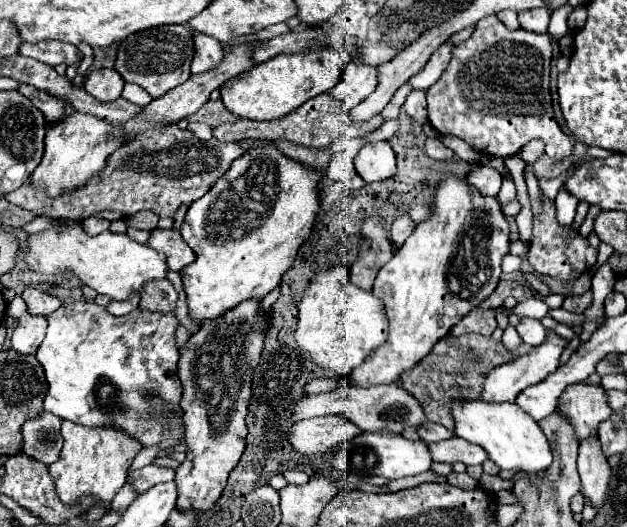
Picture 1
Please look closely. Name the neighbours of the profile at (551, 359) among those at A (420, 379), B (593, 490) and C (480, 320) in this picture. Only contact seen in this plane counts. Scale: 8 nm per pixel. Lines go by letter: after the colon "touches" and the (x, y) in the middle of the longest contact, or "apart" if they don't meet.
A: touches (498, 366)
B: apart
C: apart

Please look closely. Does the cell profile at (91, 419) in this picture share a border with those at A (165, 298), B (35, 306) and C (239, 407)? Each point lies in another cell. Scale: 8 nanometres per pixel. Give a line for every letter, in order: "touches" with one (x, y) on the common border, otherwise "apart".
A: touches (155, 310)
B: touches (54, 310)
C: touches (181, 393)

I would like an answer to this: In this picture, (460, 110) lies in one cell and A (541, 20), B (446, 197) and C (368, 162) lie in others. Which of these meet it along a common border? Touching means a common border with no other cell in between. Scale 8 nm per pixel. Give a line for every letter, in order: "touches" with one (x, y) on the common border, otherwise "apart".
A: touches (532, 31)
B: apart
C: apart

